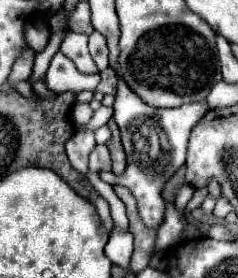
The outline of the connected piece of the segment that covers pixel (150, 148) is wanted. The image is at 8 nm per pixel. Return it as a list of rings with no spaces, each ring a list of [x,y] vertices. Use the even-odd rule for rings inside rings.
[[[119,78],[113,118],[121,130],[121,140],[127,154],[127,168],[121,176],[113,172],[103,172],[101,178],[109,184],[121,184],[131,190],[131,194],[137,200],[139,216],[147,228],[157,230],[161,226],[165,216],[165,200],[161,196],[163,186],[185,164],[189,132],[203,118],[207,110],[209,110],[207,102],[193,102],[179,108],[163,108],[163,110],[147,106],[145,102],[135,98],[131,88]]]

